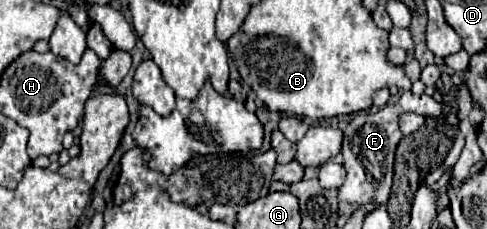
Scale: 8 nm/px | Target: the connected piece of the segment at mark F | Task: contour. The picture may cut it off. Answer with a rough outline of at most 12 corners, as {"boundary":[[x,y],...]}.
{"boundary":[[403,92],[391,108],[345,128],[341,202],[387,204],[397,118],[443,118],[427,94]]}

